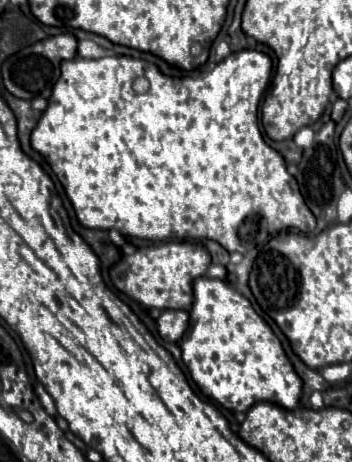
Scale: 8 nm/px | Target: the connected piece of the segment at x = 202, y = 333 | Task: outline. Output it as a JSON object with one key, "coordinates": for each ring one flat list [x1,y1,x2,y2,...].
{"coordinates":[[206,276,194,280,194,306,190,310,188,330,180,340,180,348,182,360,200,392,228,410,248,412,258,402,272,402,282,408,294,410,300,402,302,378,296,374,292,362,288,360,282,342,272,332,268,322,256,314,250,300,224,280,214,280]]}

